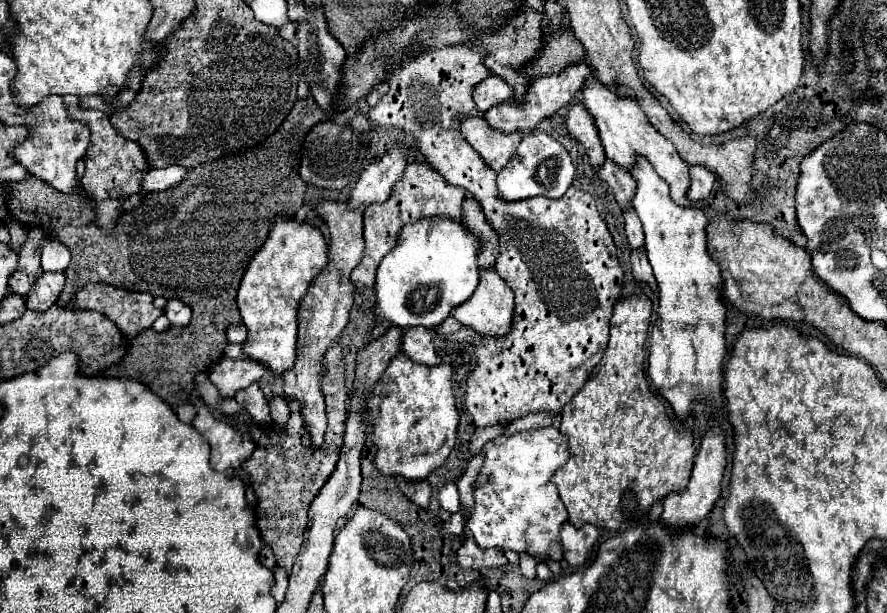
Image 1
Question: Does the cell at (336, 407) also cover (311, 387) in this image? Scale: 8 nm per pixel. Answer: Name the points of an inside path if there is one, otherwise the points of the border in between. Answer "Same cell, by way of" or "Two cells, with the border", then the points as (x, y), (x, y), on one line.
Two cells, with the border (322, 444), (323, 436), (327, 429), (327, 417), (325, 395), (321, 386), (325, 373), (325, 354), (328, 352)

